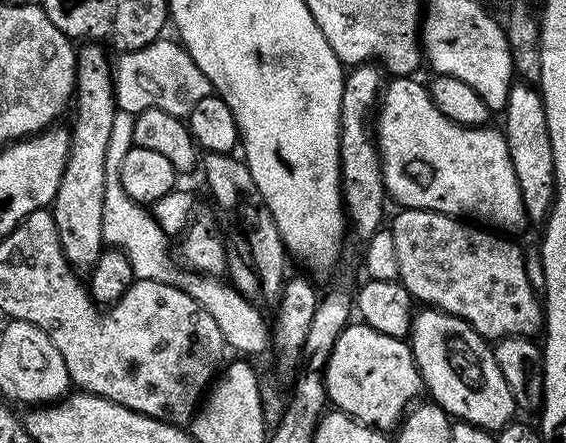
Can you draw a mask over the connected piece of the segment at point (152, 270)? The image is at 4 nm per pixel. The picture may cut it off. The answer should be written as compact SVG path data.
M122 109L115 112L112 119L112 135L108 138L108 149L104 159L106 182L104 183L104 242L107 246L119 249L132 265L135 278L140 281L159 281L176 286L180 291L192 295L212 319L216 319L216 327L220 327L220 335L227 346L235 349L235 354L266 353L270 343L271 326L262 318L262 313L253 305L249 296L239 293L233 284L225 283L215 276L205 273L187 271L181 264L174 265L174 257L170 254L171 238L161 229L151 210L145 205L138 205L120 187L120 163L124 163L124 155L133 149L135 114Z

